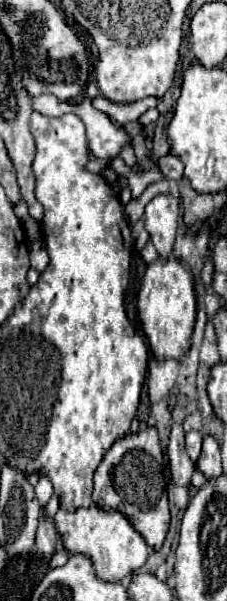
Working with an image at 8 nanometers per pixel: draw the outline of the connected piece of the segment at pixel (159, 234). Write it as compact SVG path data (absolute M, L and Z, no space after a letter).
M156 195L144 213L146 231L160 257L170 257L176 227L178 227L178 197L174 195Z

